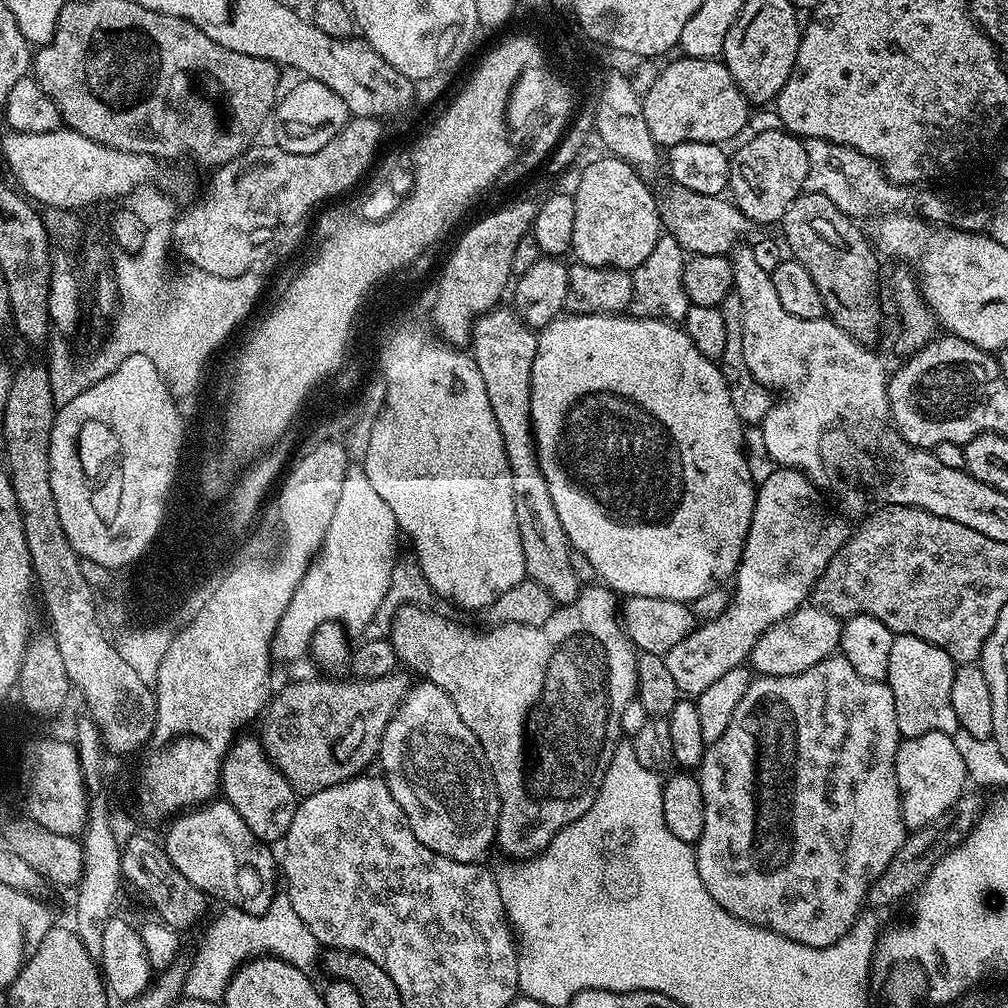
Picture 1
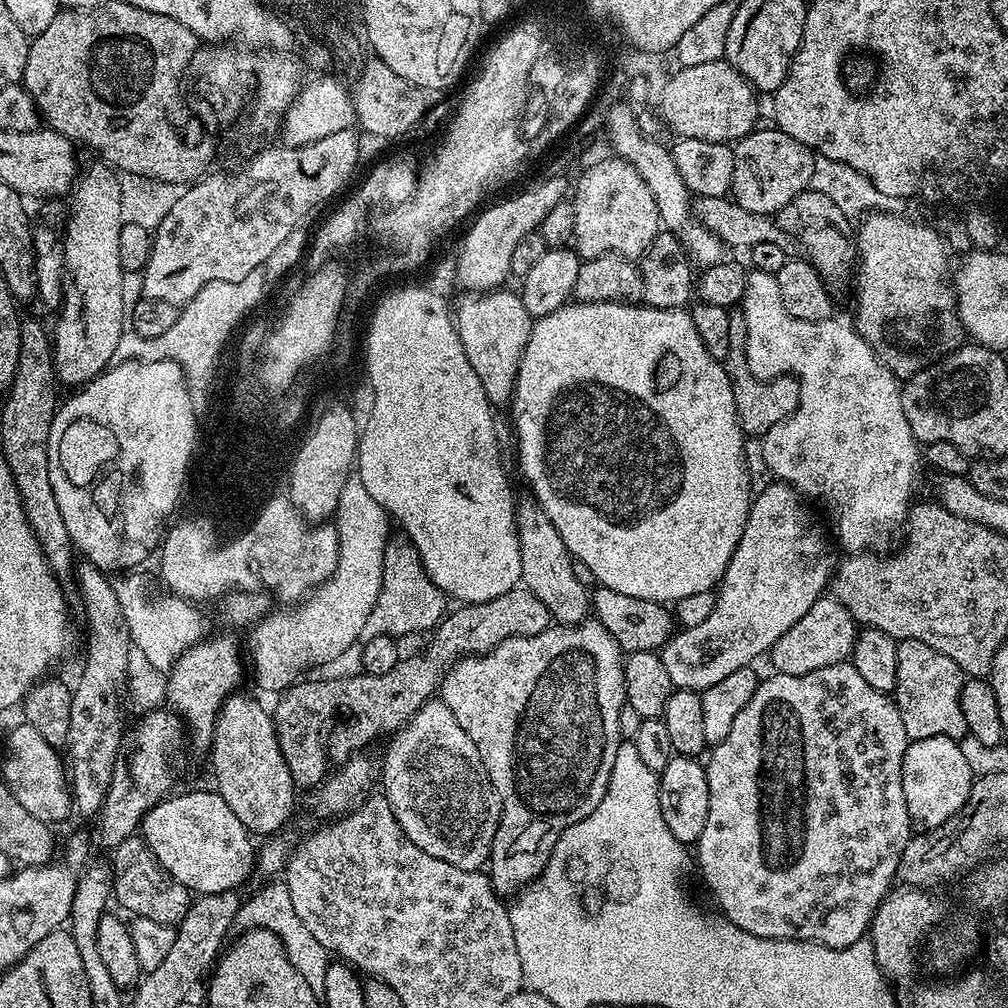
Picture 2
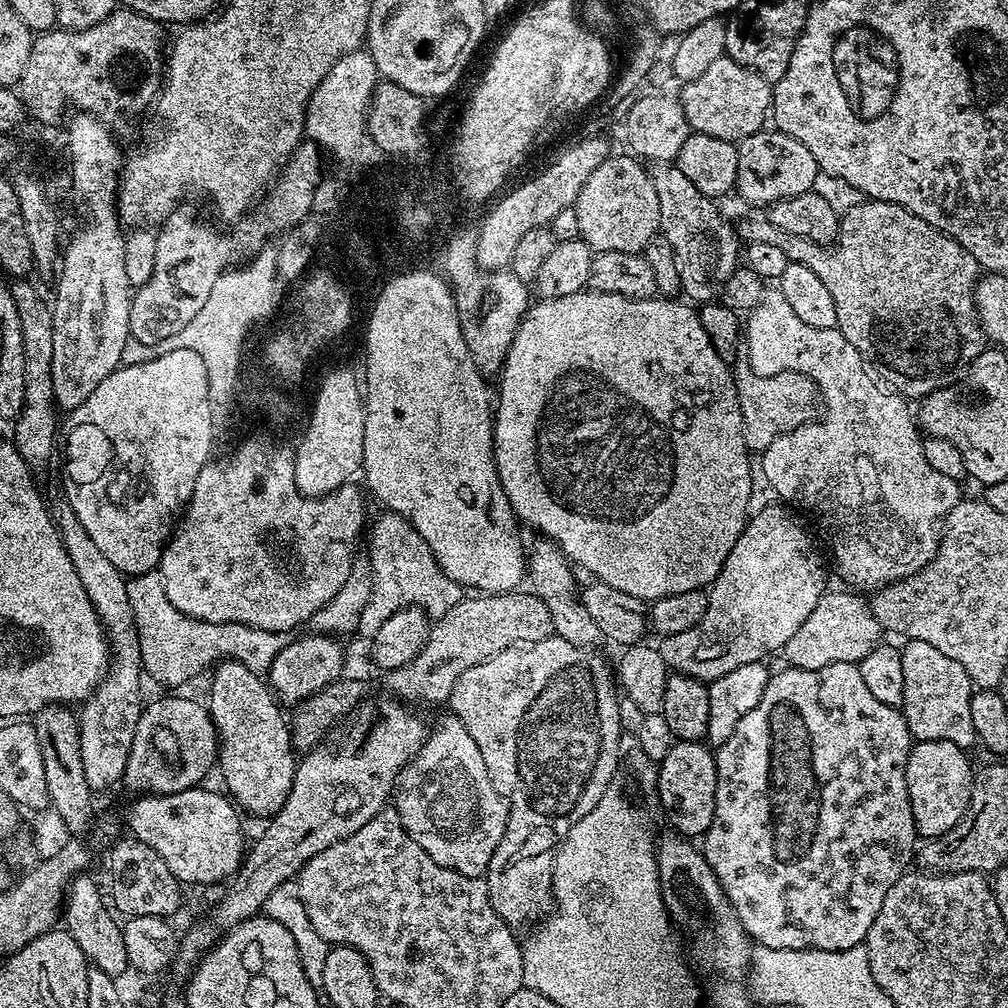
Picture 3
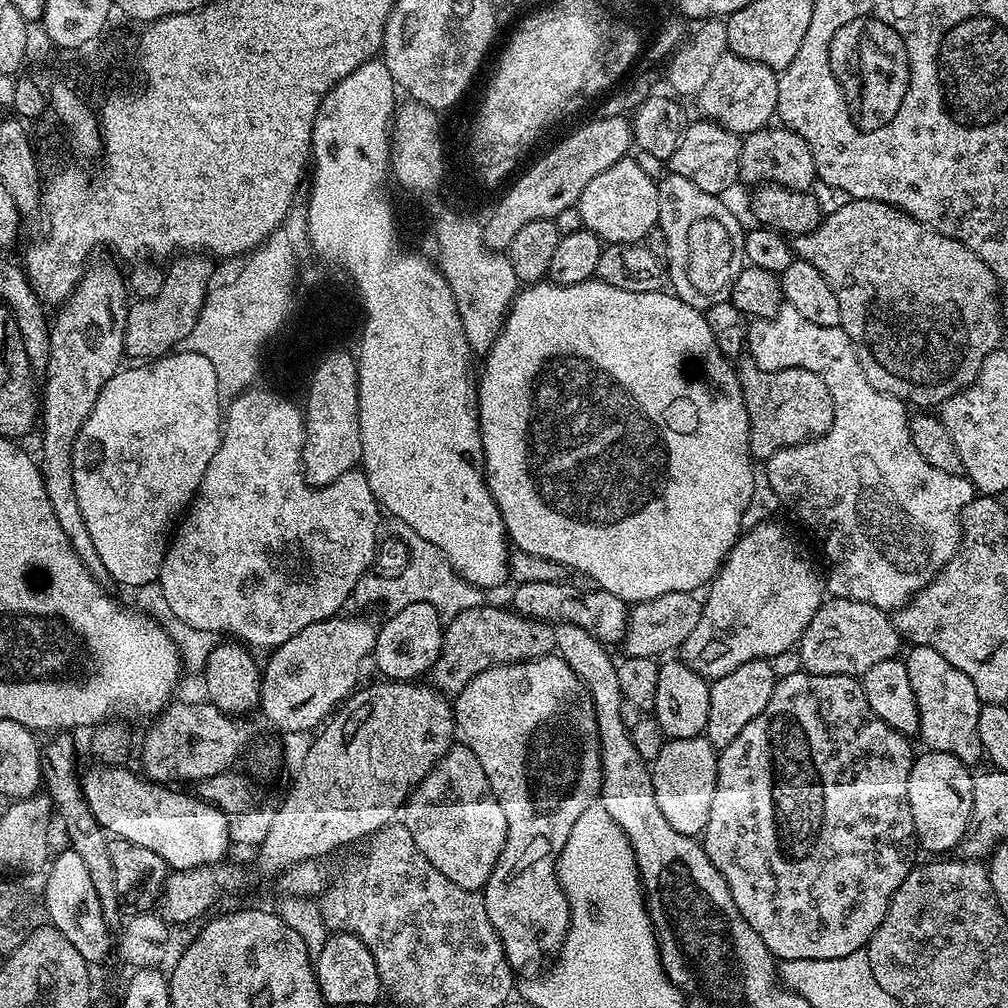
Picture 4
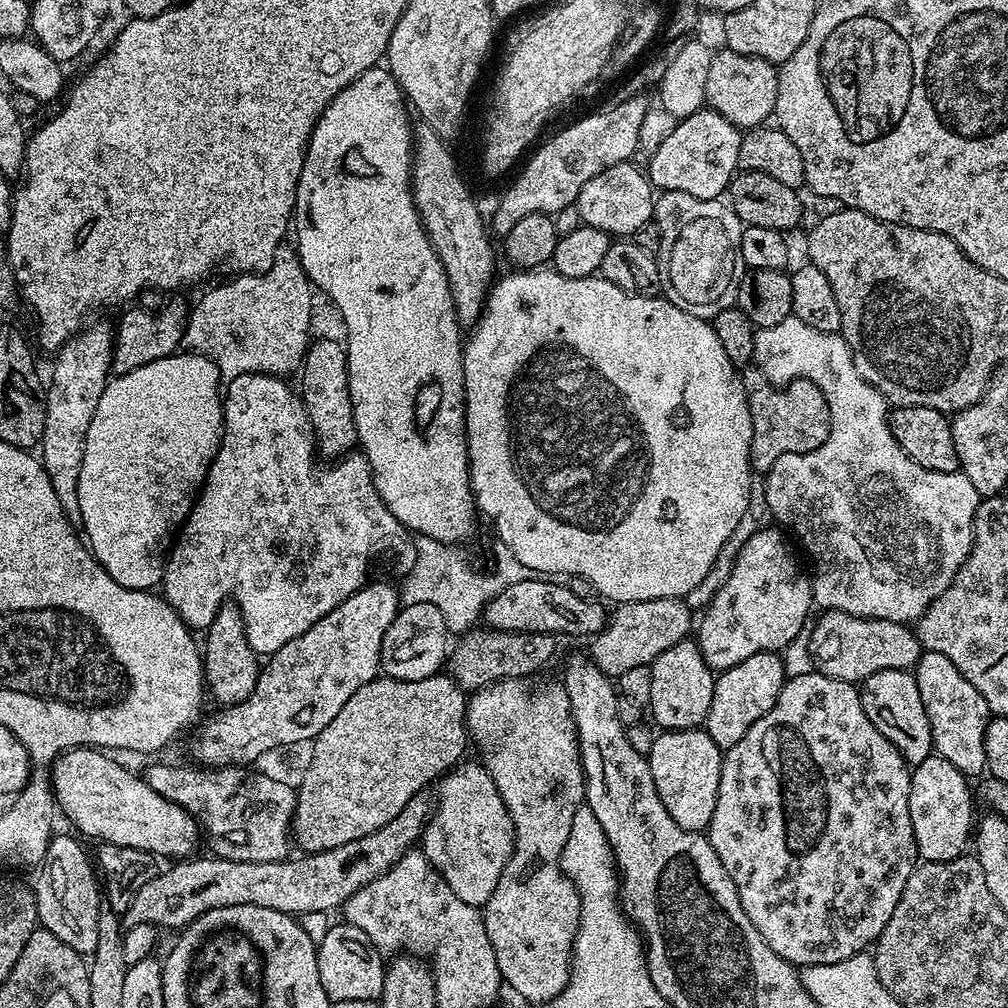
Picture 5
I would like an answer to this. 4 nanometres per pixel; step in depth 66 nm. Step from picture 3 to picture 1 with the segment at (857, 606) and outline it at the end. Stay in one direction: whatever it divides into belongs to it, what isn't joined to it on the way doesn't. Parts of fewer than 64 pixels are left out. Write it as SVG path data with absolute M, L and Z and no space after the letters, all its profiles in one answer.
M801 606L770 626L770 630L763 632L758 642L754 642L750 657L751 671L760 676L802 674L802 670L818 666L818 662L839 649L841 627L841 617L815 606Z

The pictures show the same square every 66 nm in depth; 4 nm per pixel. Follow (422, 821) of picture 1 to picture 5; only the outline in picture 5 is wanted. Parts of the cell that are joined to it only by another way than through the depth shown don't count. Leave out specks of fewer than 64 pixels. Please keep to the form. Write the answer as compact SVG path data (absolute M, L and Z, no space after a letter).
M457 763L438 781L440 801L437 802L436 808L434 804L434 811L429 815L422 829L422 851L424 857L432 863L433 868L450 886L450 890L458 894L458 898L462 898L464 902L483 906L488 903L492 891L498 886L498 878L512 856L514 833L512 819L498 794L498 786L494 786L494 778L490 778L483 763L464 763Z

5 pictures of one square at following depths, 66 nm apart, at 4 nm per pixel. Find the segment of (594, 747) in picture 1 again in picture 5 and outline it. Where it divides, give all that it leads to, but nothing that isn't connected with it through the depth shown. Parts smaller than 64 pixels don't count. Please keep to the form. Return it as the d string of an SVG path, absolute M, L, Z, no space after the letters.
M505 678L494 680L473 691L466 700L466 727L468 735L484 751L482 763L490 778L494 778L494 786L498 786L498 794L506 806L506 810L512 819L514 839L512 842L512 856L506 862L502 874L498 878L498 886L492 891L488 903L483 905L484 925L486 932L490 934L490 940L494 946L494 952L498 958L500 974L505 985L508 984L524 1000L532 1004L543 1005L563 990L568 984L568 974L572 971L572 943L576 932L580 928L580 899L578 890L564 876L560 868L560 855L566 846L566 838L570 838L570 826L574 822L574 814L586 800L586 777L584 774L584 761L580 754L580 737L576 735L576 719L572 716L572 703L568 697L568 689L563 683L548 684L535 692L532 689L533 681L528 678Z

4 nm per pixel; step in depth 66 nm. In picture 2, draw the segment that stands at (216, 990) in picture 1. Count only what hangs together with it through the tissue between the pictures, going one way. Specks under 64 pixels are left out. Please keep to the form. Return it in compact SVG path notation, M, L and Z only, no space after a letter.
M282 880L268 884L270 885L241 903L240 909L237 910L237 916L235 916L235 927L242 928L240 930L244 932L254 928L264 928L278 934L287 950L287 957L290 958L291 965L303 975L306 984L314 992L314 996L322 1002L325 998L326 970L332 963L330 953L318 942L318 938L315 938L314 934L307 929L302 918L295 912L288 885Z

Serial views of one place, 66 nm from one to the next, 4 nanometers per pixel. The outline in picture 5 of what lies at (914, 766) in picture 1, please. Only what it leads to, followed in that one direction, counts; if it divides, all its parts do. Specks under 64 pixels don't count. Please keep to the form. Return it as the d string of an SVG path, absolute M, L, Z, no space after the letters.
M938 755L927 756L921 764L911 769L912 781L910 782L910 826L914 826L914 842L921 861L953 860L965 855L970 837L974 832L974 816L972 820L972 792L968 789L969 777L948 762L946 758Z

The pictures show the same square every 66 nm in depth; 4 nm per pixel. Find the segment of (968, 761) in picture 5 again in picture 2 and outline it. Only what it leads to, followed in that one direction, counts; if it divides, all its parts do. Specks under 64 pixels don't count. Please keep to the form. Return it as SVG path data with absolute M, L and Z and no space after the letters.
M901 640L897 643L898 678L894 699L902 714L909 741L945 736L959 742L968 735L966 718L962 718L960 695L966 679L959 666L946 654L938 654L926 642Z

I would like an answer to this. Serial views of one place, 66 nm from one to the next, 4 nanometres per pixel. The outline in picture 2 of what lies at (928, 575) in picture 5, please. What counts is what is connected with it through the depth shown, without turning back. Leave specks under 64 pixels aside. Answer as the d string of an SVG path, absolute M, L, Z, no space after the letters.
M752 268L746 275L746 290L742 301L742 311L746 318L746 362L750 370L759 380L774 380L777 378L795 378L800 382L800 401L788 419L775 424L764 437L762 437L762 454L766 458L769 473L777 481L790 484L801 496L809 501L817 500L824 508L832 511L832 528L836 531L836 540L845 548L848 554L880 554L892 544L896 531L905 527L908 519L910 505L913 503L912 491L916 488L916 475L922 469L922 448L910 430L910 422L906 422L906 414L902 410L900 397L901 385L897 377L893 376L881 364L876 352L860 335L855 327L839 324L836 318L822 322L806 322L802 318L794 318L786 306L782 306L782 293L778 290L775 276L766 274L762 270Z

